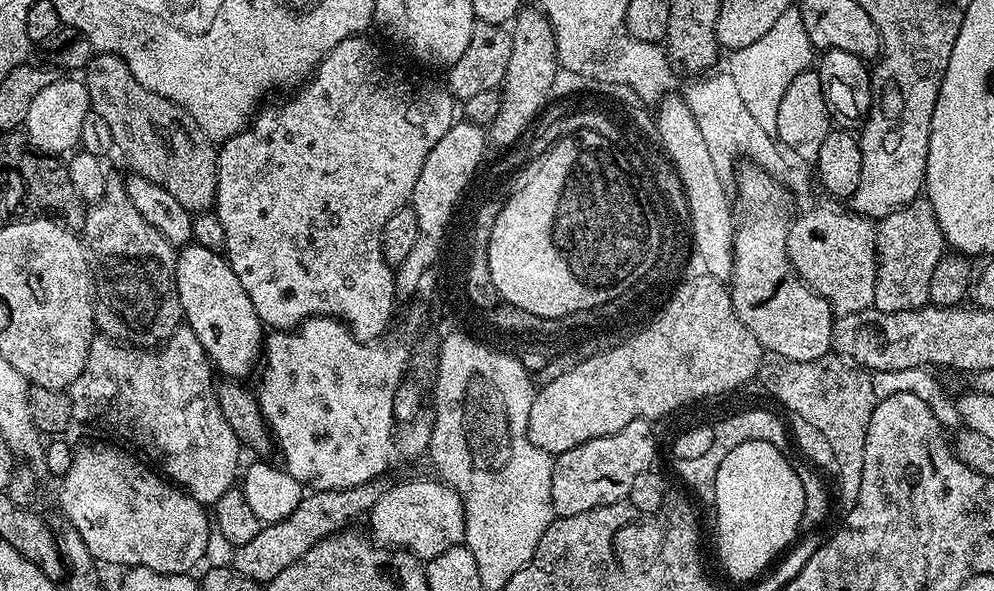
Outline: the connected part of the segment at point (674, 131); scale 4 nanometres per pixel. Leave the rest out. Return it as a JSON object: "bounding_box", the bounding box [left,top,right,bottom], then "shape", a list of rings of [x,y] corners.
{"bounding_box":[656,94,737,281],"shape":[[[668,94],[659,101],[658,108],[660,113],[656,116],[656,132],[660,135],[659,147],[662,149],[664,156],[671,161],[675,168],[677,178],[684,188],[686,202],[689,206],[689,214],[691,216],[691,232],[692,244],[694,245],[695,255],[700,255],[700,260],[704,263],[703,271],[712,275],[720,281],[727,281],[732,274],[734,266],[734,238],[736,237],[737,221],[734,219],[734,204],[728,201],[728,192],[730,196],[730,188],[724,185],[722,171],[719,166],[710,158],[710,153],[706,150],[705,139],[702,138],[702,131],[694,122],[691,116],[690,107],[684,98],[672,96]]]}

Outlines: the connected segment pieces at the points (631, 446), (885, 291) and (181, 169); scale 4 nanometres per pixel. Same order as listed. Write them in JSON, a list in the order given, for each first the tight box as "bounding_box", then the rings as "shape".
[{"bounding_box":[552,420,656,517],"shape":[[[647,420],[630,422],[617,433],[595,437],[555,457],[552,465],[552,511],[557,517],[582,514],[598,506],[619,504],[630,494],[634,478],[649,471],[656,460],[656,436]]]},{"bounding_box":[874,198,946,312],"shape":[[[917,198],[883,217],[876,230],[874,306],[883,312],[925,307],[929,303],[930,278],[945,253],[946,237],[927,199]]]},{"bounding_box":[82,52,218,212],"shape":[[[96,52],[82,69],[82,79],[91,111],[106,118],[118,152],[128,159],[135,175],[150,178],[150,182],[170,190],[187,212],[207,212],[215,205],[218,152],[185,108],[154,94],[154,90],[146,90],[130,74],[130,66],[109,52]]]}]

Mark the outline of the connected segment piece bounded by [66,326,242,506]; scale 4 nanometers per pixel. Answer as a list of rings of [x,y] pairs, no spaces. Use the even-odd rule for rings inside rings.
[[[181,326],[176,329],[175,334],[170,337],[159,350],[141,350],[136,346],[131,347],[132,348],[127,348],[124,344],[115,344],[112,340],[93,339],[92,345],[90,346],[90,354],[86,358],[86,366],[82,366],[82,374],[78,374],[78,378],[74,378],[72,385],[66,389],[70,402],[72,403],[73,421],[79,422],[79,420],[81,420],[84,424],[97,424],[102,431],[109,432],[112,436],[117,436],[117,438],[112,437],[117,441],[125,440],[125,442],[120,442],[123,442],[125,445],[133,444],[133,446],[128,445],[133,449],[144,448],[145,454],[149,456],[147,459],[151,461],[171,483],[183,488],[189,496],[193,496],[200,504],[205,506],[216,505],[218,498],[222,498],[222,494],[226,494],[226,490],[230,490],[237,483],[238,468],[236,472],[236,463],[240,460],[242,445],[239,438],[237,438],[233,430],[231,430],[230,423],[226,422],[225,418],[223,418],[222,409],[216,397],[214,368],[208,359],[202,342],[198,342],[198,334],[194,334],[194,330],[190,327]]]

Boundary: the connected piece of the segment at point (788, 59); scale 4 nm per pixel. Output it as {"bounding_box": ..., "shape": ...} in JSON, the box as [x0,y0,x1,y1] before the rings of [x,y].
{"bounding_box":[726,6,814,133],"shape":[[[793,6],[774,22],[774,26],[753,45],[746,46],[743,51],[733,51],[732,61],[726,66],[732,74],[743,105],[750,110],[751,117],[762,126],[763,130],[775,133],[778,126],[778,106],[789,89],[790,82],[798,74],[807,71],[813,63],[814,49],[806,34],[805,24],[800,21],[800,9]]]}

